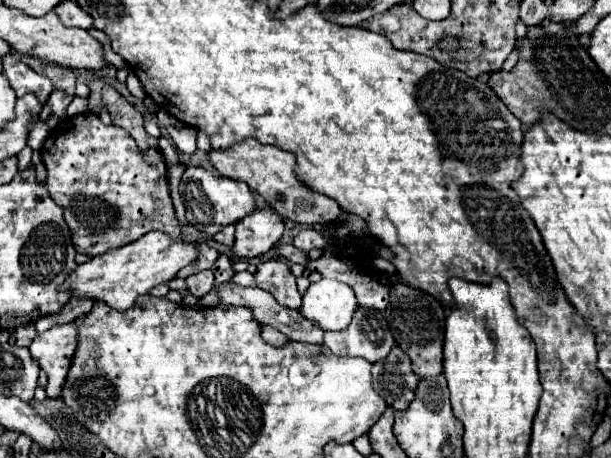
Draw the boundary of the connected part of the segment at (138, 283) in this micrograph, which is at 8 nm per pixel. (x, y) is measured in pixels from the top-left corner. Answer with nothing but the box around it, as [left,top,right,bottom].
[64,232,196,312]

